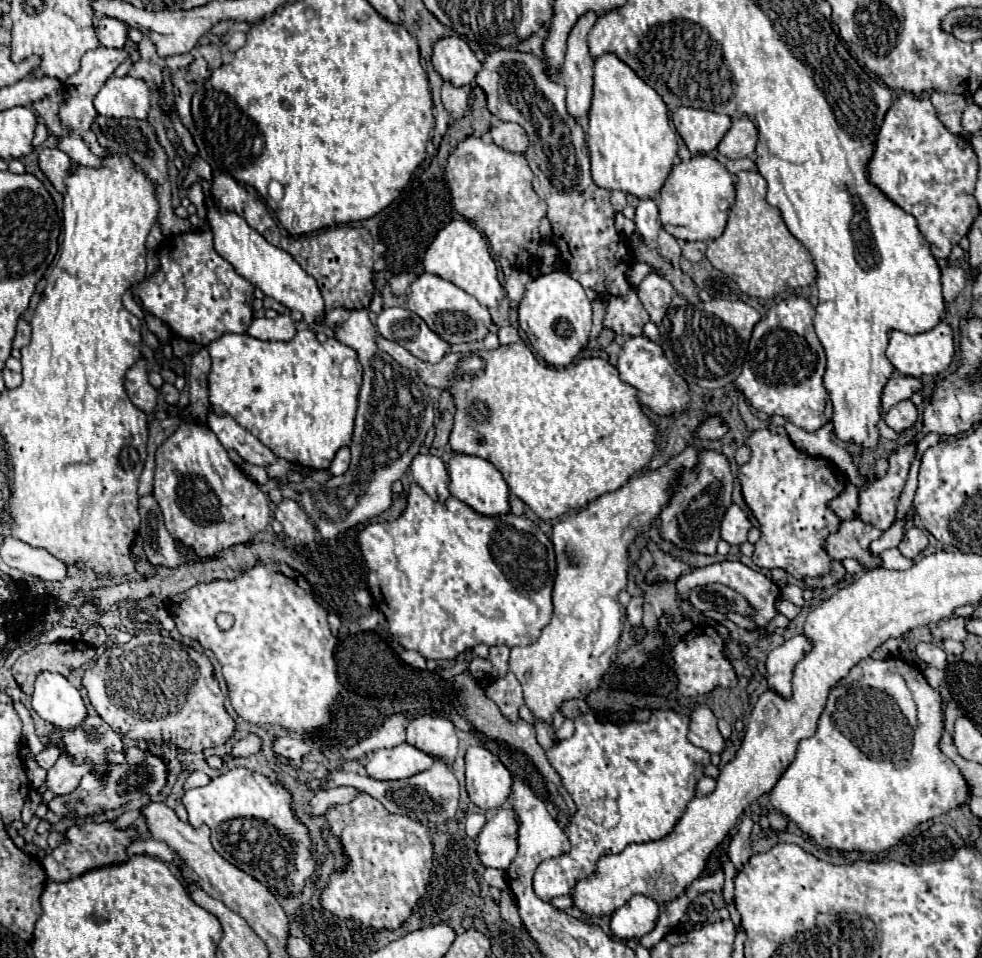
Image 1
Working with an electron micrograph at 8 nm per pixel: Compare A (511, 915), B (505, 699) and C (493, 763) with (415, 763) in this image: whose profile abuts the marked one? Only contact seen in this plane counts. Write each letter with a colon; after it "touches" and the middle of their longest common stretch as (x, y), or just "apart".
A: apart
B: apart
C: apart

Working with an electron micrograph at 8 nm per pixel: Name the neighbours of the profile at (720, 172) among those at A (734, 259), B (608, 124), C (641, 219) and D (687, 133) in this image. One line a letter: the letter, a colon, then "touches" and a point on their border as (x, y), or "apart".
A: touches (728, 213)
B: touches (665, 182)
C: touches (658, 213)
D: touches (700, 153)

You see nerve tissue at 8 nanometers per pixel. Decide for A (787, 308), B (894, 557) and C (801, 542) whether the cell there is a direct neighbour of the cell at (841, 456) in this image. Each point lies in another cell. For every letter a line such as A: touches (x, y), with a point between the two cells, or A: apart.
A: touches (805, 429)
B: apart
C: touches (815, 457)

